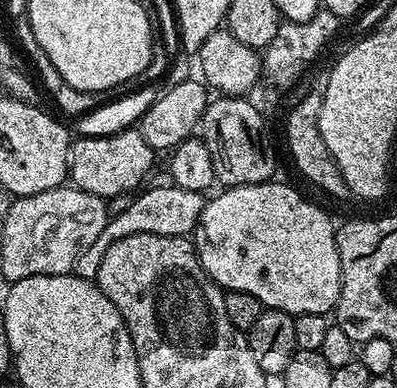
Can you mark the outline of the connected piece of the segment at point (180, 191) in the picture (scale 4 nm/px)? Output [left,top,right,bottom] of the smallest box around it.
[73,184,204,279]

